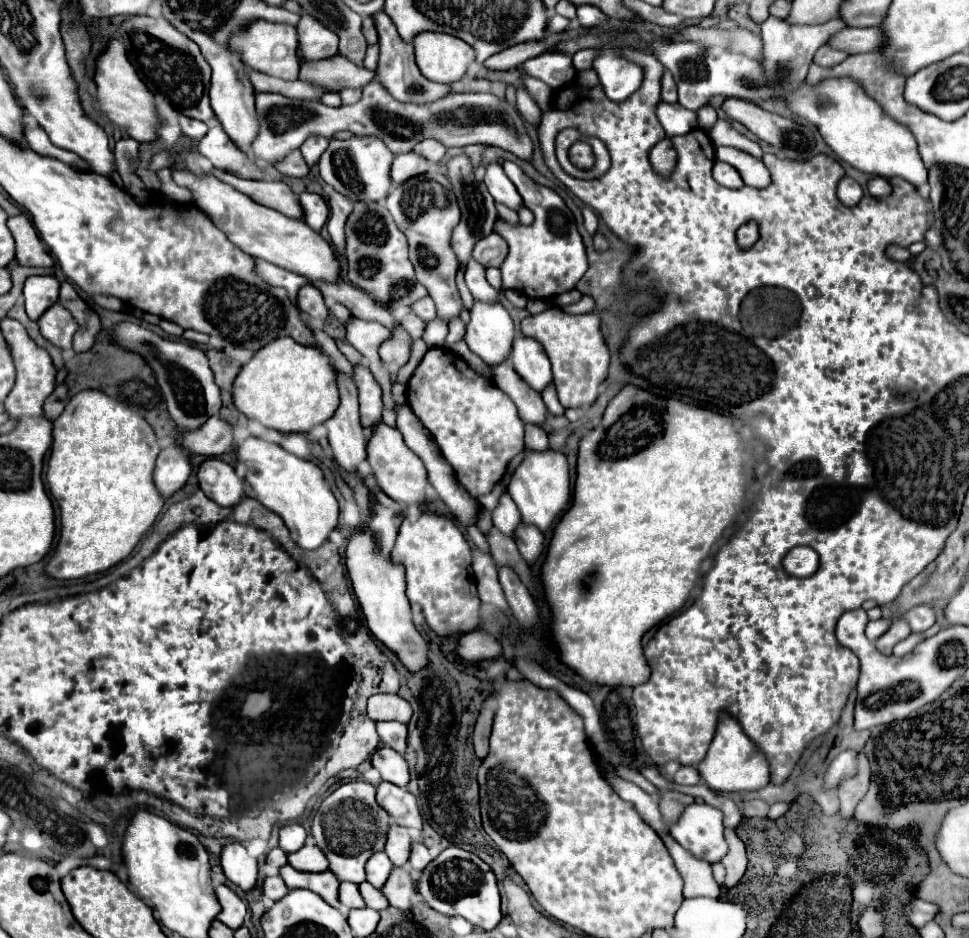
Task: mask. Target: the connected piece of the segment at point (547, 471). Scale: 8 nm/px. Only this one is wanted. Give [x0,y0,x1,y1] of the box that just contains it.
[508,452,570,532]

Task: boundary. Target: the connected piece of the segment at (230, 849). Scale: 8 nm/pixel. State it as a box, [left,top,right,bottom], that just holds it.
[222,842,258,890]

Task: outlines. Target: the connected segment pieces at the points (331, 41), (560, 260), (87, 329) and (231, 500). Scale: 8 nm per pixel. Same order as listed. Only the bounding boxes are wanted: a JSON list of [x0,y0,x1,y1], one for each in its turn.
[[298,16,338,62],[494,164,588,298],[60,282,100,352],[198,458,246,508]]

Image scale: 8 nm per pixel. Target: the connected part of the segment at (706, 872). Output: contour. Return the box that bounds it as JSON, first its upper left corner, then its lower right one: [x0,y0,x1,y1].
[662,834,720,898]

